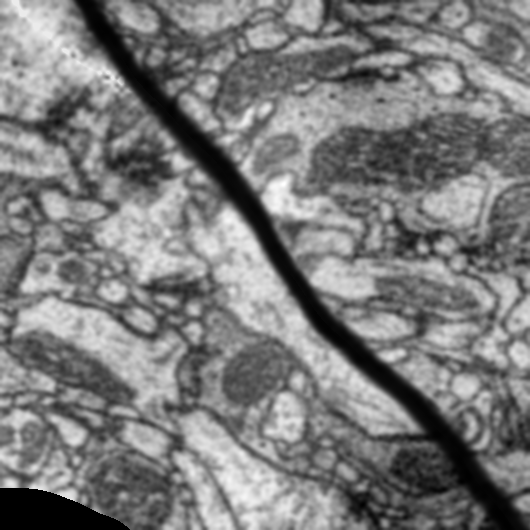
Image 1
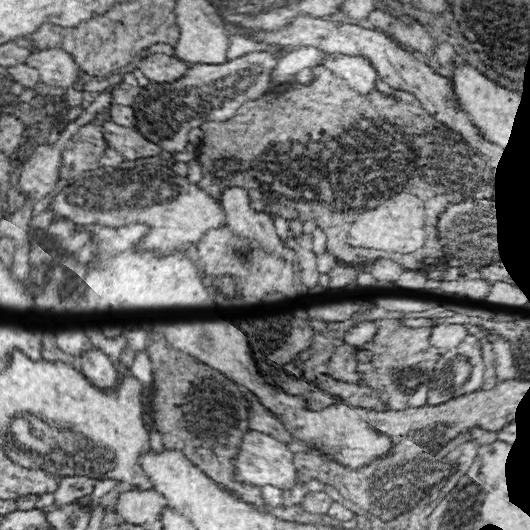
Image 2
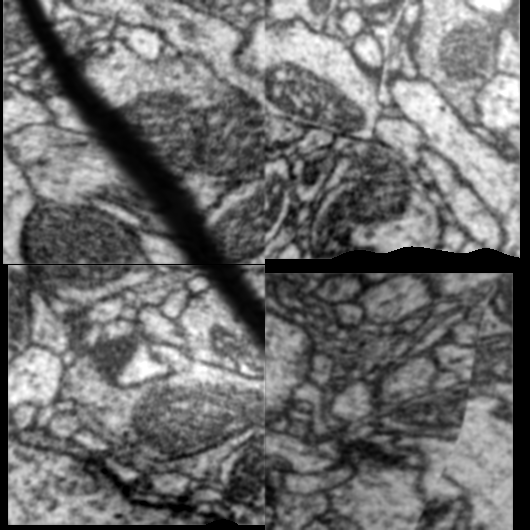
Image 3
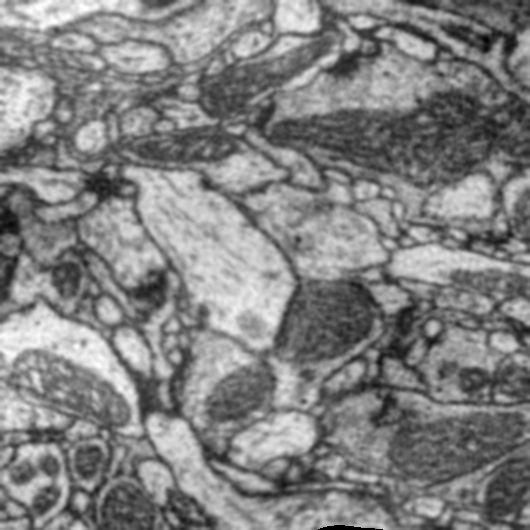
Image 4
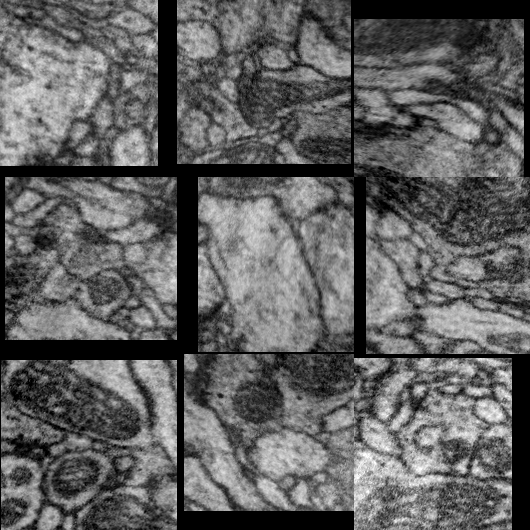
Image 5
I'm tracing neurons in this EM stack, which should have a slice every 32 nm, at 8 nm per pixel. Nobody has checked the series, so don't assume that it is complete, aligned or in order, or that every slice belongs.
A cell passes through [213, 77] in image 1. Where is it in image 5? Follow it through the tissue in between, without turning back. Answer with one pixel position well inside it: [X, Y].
[227, 87]

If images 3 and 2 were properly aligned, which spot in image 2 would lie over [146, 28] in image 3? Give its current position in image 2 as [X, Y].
[350, 57]

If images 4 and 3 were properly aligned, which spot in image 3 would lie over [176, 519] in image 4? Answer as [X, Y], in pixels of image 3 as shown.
[436, 182]

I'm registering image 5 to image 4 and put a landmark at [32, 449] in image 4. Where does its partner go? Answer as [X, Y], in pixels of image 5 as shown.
[11, 459]

